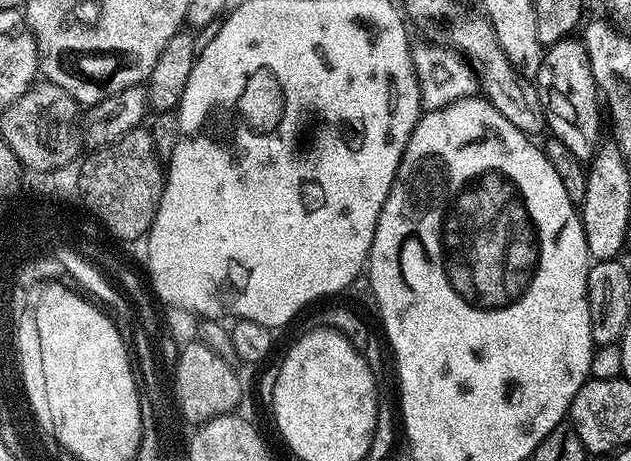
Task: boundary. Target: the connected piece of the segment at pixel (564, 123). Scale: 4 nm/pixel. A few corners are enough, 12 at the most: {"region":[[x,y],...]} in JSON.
{"region":[[583,39],[545,51],[534,83],[547,131],[581,162],[602,100]]}

